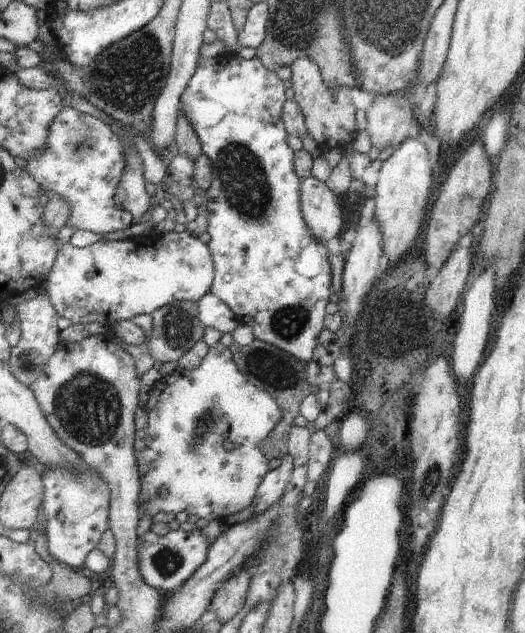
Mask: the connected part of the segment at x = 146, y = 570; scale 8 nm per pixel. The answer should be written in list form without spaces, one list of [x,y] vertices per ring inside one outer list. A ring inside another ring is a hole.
[[[149,531],[137,540],[139,571],[142,578],[157,591],[172,592],[181,587],[196,569],[204,564],[211,542],[200,531],[168,531],[163,537]]]

